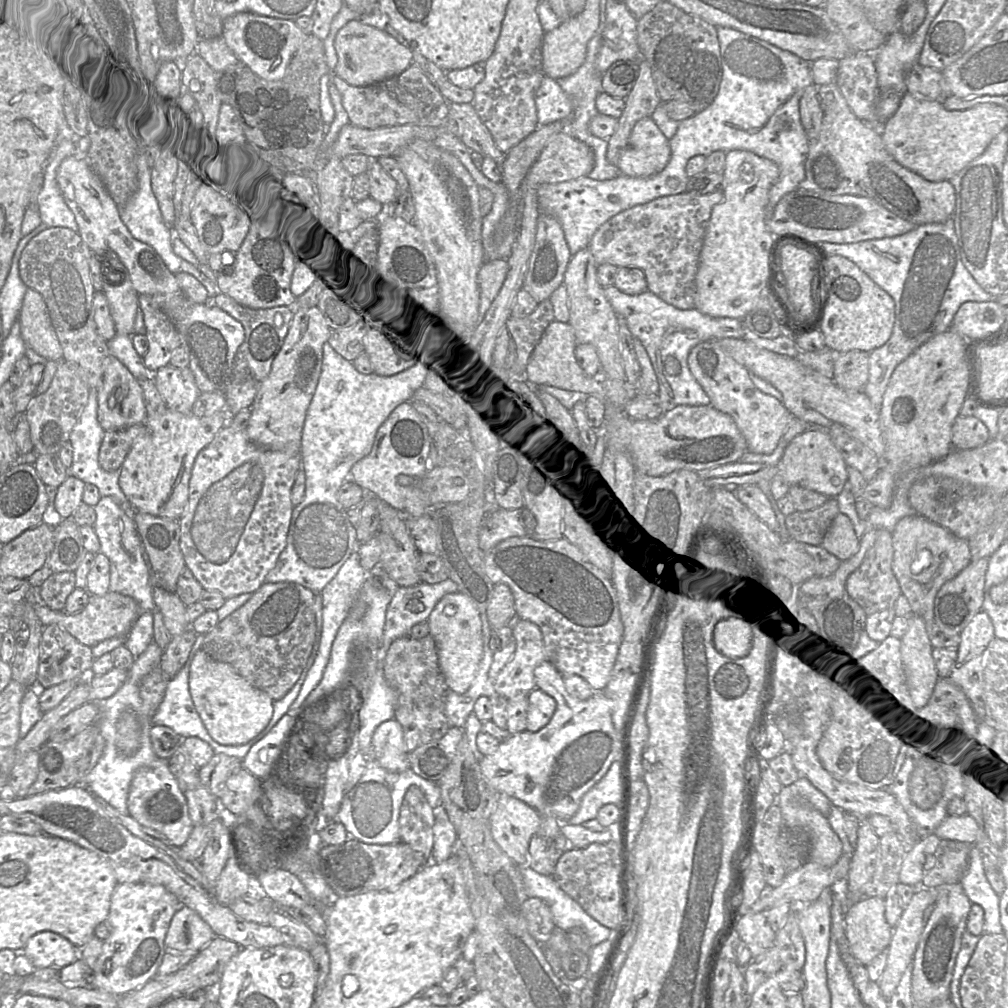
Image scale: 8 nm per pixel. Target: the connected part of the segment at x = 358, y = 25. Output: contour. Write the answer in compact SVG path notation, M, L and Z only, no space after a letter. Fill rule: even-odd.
M359 19L351 20L337 32L334 48L337 64L330 76L338 76L354 87L365 87L393 78L413 62L413 54L408 47L399 44L387 33L363 24Z

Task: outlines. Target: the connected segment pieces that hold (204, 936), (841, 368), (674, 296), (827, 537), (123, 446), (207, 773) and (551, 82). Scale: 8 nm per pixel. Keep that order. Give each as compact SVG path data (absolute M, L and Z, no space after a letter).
M186 905L174 914L165 936L165 952L199 952L216 935L207 922Z
M860 350L835 354L834 382L847 391L863 391L869 377L869 354Z
M723 192L706 195L681 193L657 198L647 204L637 205L610 218L593 235L588 245L597 266L612 264L617 268L640 270L647 284L647 291L665 303L679 309L695 308L695 278L699 256L712 209L724 200Z
M837 514L828 527L820 546L841 562L851 558L859 548L850 519L844 514Z
M136 424L123 429L105 431L98 455L102 469L115 471L121 468L142 428L143 424Z
M214 754L210 761L200 768L199 778L214 796L217 797L226 780L242 767L242 760L226 754Z
M545 76L535 93L539 126L569 120L573 113L573 100L558 81Z

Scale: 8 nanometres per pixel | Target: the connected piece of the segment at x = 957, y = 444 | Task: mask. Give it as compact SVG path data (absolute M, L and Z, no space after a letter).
M958 416L952 426L952 448L968 450L978 448L990 440L986 426L975 416Z

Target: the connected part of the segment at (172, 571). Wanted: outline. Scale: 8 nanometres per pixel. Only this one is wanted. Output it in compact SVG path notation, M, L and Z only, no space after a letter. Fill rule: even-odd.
M136 511L134 521L149 557L155 583L176 593L178 578L186 567L180 549L179 520Z

